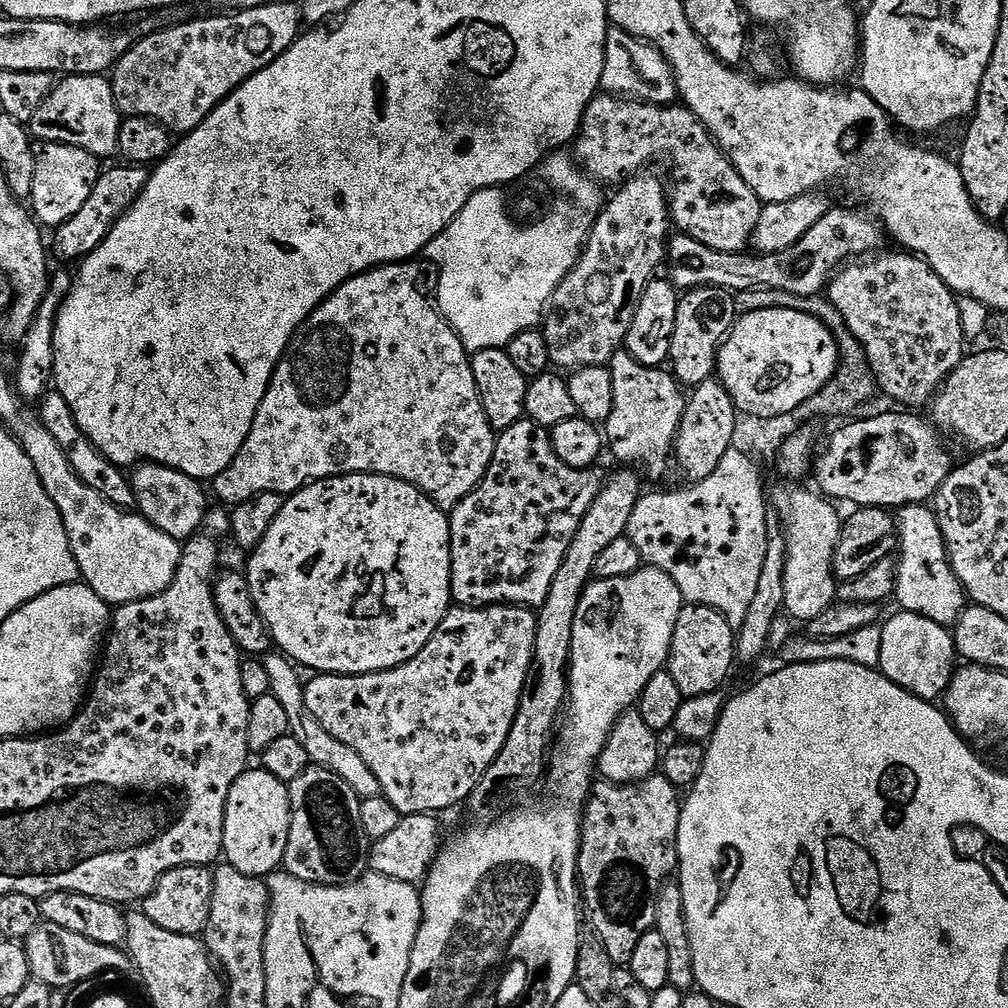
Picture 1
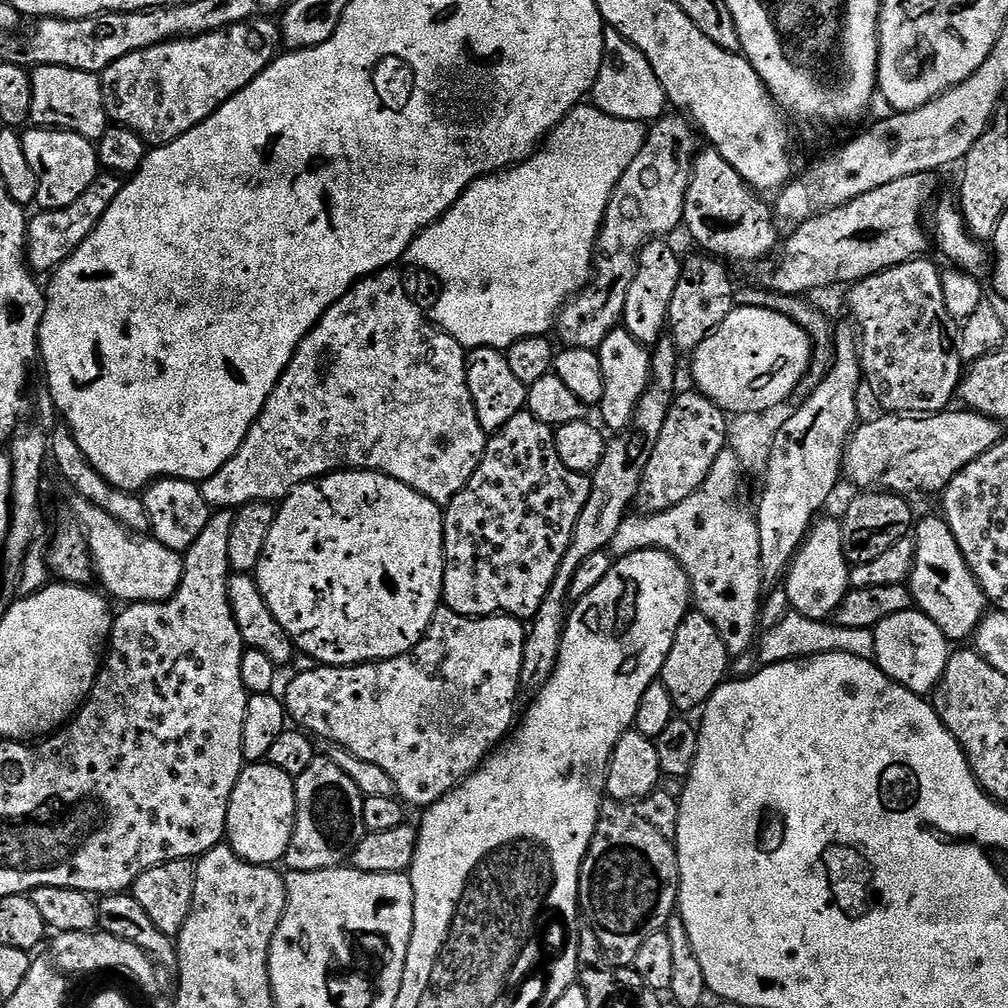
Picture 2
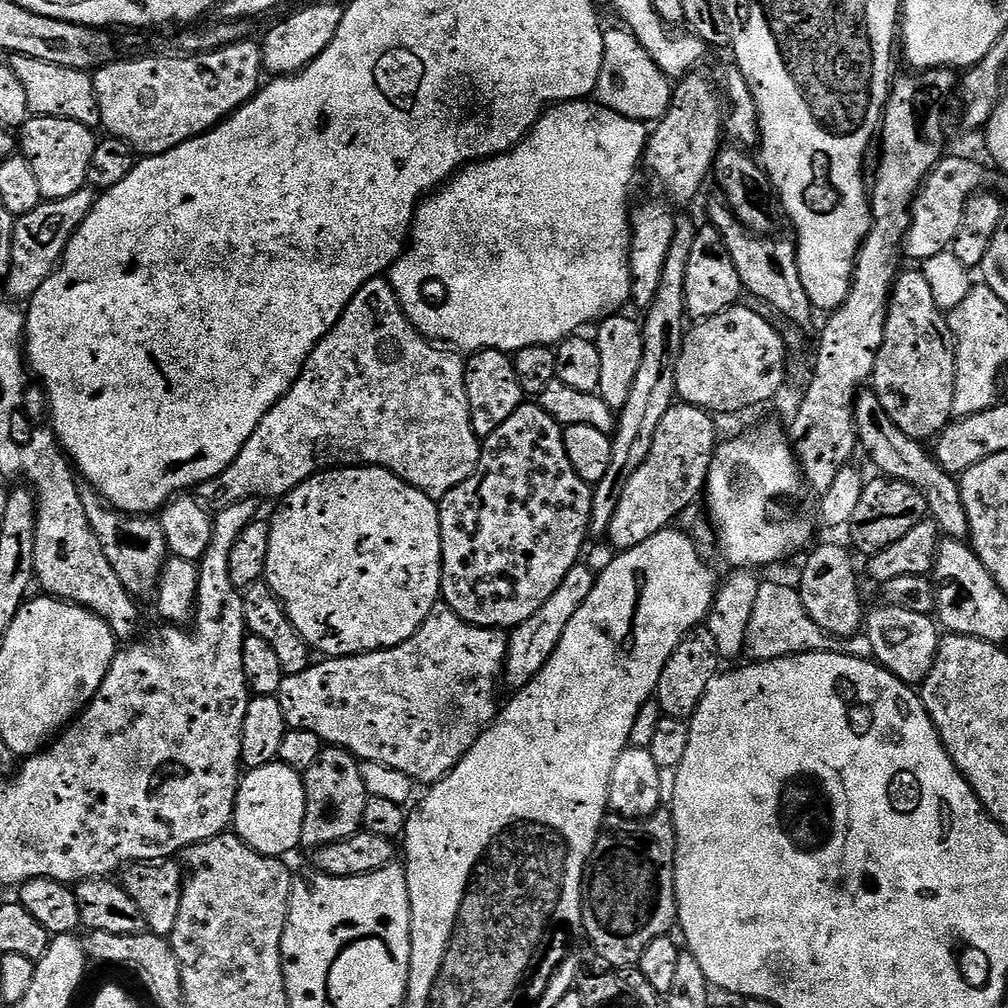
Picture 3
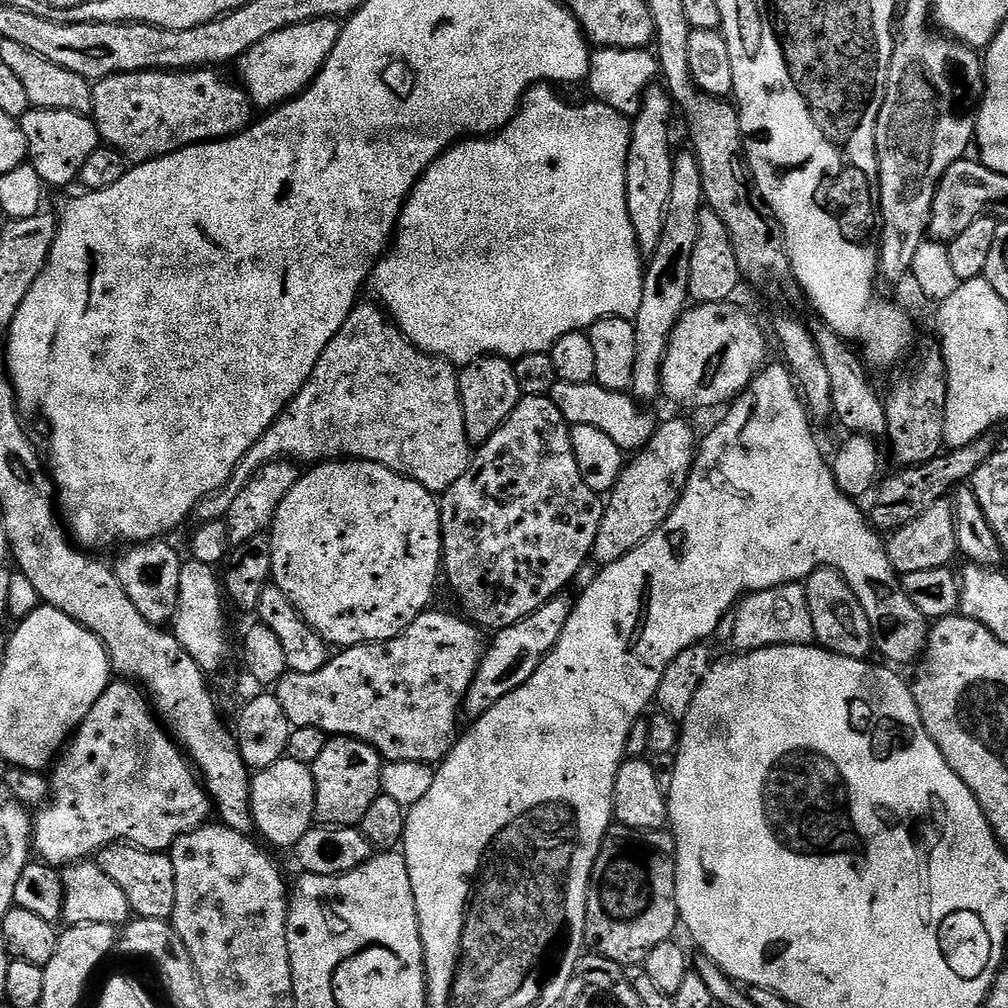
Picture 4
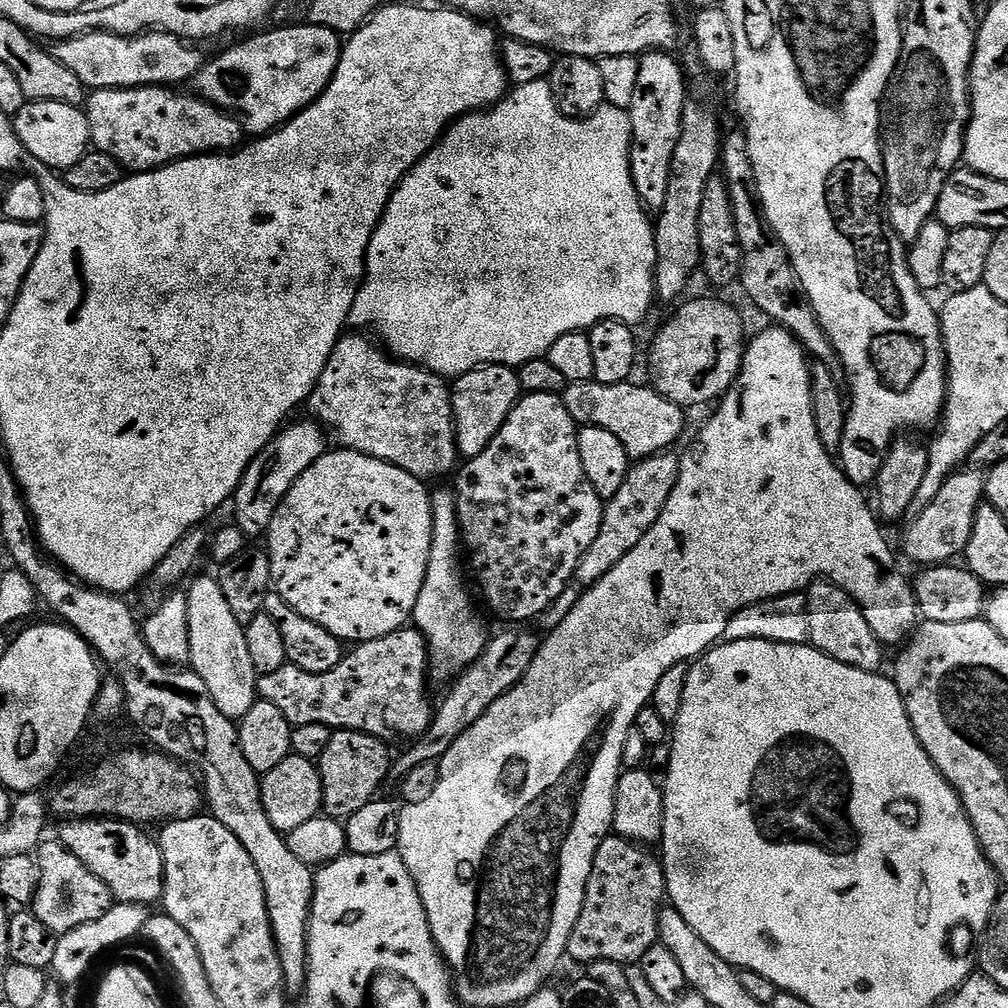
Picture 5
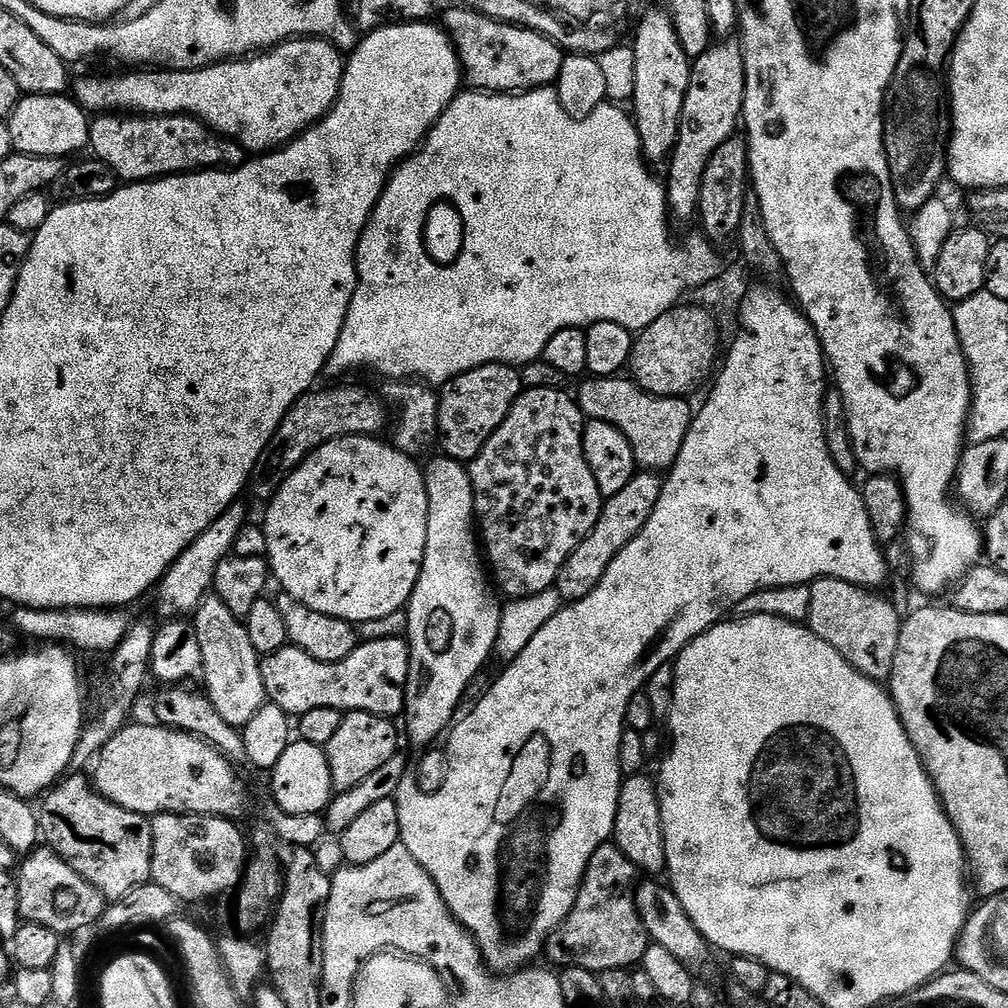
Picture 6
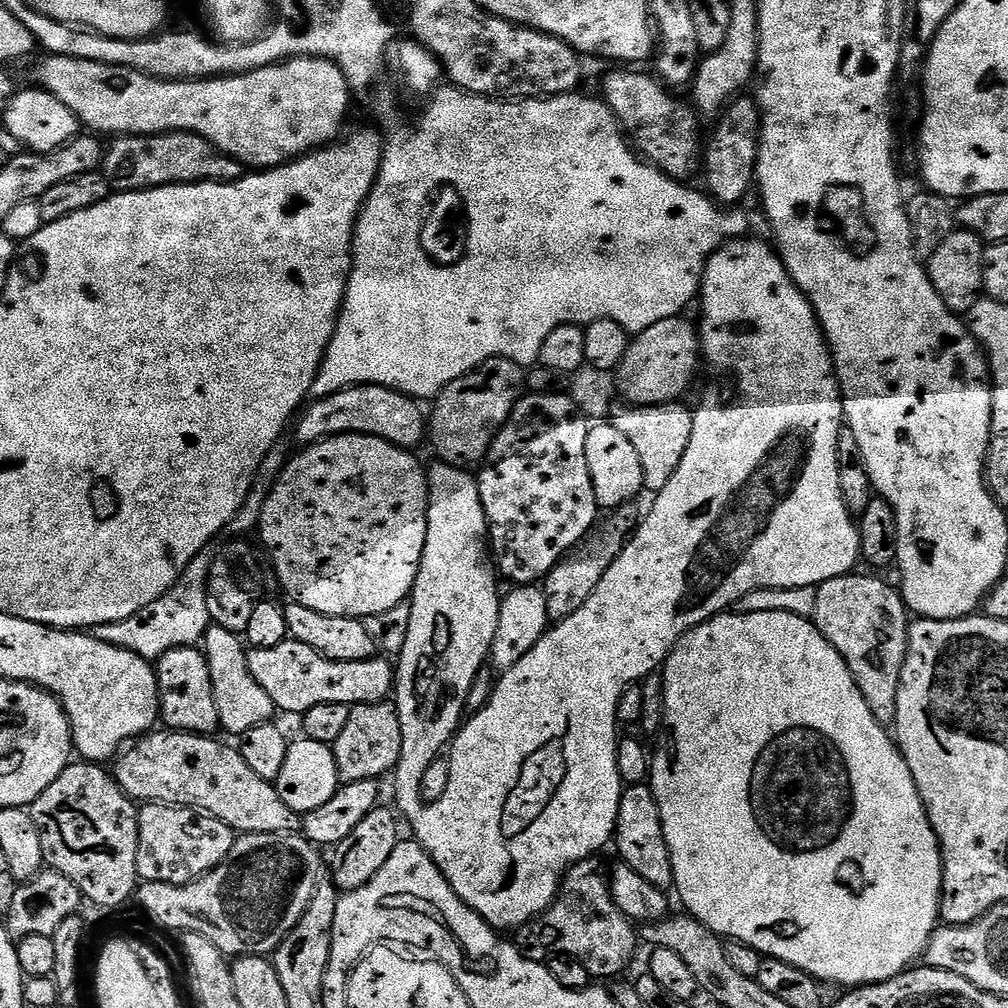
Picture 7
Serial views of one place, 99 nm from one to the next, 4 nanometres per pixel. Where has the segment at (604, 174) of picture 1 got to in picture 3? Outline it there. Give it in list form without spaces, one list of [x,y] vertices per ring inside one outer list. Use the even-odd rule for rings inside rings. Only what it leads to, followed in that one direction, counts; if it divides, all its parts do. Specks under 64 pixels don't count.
[[[720,198],[709,206],[707,223],[722,234],[726,250],[730,250],[734,258],[734,266],[738,269],[738,278],[742,282],[744,292],[770,302],[770,306],[782,310],[786,318],[790,318],[800,328],[807,329],[814,309],[806,294],[806,286],[802,286],[802,278],[798,274],[795,243],[791,239],[775,240],[777,237],[772,234],[758,236],[755,232],[749,232],[742,226],[742,222],[738,222],[731,207]]]

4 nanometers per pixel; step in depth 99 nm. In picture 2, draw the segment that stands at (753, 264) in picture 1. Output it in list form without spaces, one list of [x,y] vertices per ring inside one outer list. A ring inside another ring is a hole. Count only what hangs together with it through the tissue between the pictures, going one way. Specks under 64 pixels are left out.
[[[931,172],[903,176],[894,182],[886,182],[886,186],[878,186],[878,190],[870,190],[870,194],[862,194],[848,204],[831,208],[829,212],[821,212],[803,221],[800,228],[788,241],[779,245],[774,258],[765,258],[755,265],[755,283],[769,292],[781,292],[791,296],[812,294],[815,288],[828,288],[831,284],[851,286],[857,280],[865,280],[876,272],[885,272],[908,260],[914,260],[925,255],[930,248],[930,236],[920,229],[920,211],[933,203],[932,195],[936,192],[937,177]]]

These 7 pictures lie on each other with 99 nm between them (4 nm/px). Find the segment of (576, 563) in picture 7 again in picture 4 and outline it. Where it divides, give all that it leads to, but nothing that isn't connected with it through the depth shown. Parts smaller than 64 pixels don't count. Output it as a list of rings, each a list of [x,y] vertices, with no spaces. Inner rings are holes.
[[[663,421],[647,448],[640,449],[625,463],[618,482],[607,493],[602,526],[598,526],[598,538],[594,538],[591,559],[597,565],[607,566],[626,558],[630,550],[646,542],[666,522],[690,478],[697,447],[698,435],[686,421]]]

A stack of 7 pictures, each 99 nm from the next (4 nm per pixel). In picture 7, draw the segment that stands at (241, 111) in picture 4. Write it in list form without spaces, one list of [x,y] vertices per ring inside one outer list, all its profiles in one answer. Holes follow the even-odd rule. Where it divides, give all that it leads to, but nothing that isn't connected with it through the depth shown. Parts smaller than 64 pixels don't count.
[[[166,132],[162,136],[118,136],[107,145],[104,154],[102,171],[117,192],[145,192],[147,188],[161,188],[171,184],[235,184],[246,174],[243,164],[239,164],[233,156],[220,152],[206,138],[196,136],[192,132]]]

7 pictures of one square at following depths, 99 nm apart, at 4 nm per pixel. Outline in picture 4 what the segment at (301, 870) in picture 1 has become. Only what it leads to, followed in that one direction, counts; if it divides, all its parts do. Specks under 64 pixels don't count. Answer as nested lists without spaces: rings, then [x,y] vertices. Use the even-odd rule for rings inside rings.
[[[333,736],[326,742],[322,755],[318,762],[311,766],[314,778],[314,794],[316,795],[316,820],[321,825],[334,828],[351,828],[359,825],[362,814],[370,810],[370,802],[374,802],[376,796],[381,795],[380,770],[382,757],[379,750],[364,740],[355,740],[353,736]]]

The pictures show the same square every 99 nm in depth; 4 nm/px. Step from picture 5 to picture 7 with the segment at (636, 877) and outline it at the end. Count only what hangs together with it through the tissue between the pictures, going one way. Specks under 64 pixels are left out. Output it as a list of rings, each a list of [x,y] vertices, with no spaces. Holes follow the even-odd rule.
[[[589,858],[573,864],[564,873],[560,891],[552,902],[527,929],[528,937],[522,943],[524,955],[539,964],[558,956],[571,956],[586,966],[589,977],[596,979],[597,976],[600,982],[623,977],[620,975],[631,966],[636,956],[638,932],[633,921],[622,914],[614,902],[610,872],[606,864],[604,868],[600,858]]]

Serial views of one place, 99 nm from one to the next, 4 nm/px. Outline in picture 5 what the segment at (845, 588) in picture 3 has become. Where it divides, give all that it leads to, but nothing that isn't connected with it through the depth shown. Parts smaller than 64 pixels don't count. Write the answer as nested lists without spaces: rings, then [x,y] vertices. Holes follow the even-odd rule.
[[[819,579],[808,585],[806,589],[807,610],[809,620],[809,630],[807,639],[813,648],[822,650],[830,658],[842,662],[846,666],[861,668],[867,672],[880,672],[882,666],[880,663],[884,660],[885,645],[881,644],[880,639],[874,634],[866,614],[858,605],[856,600],[850,594],[846,594],[841,588],[830,580]]]

